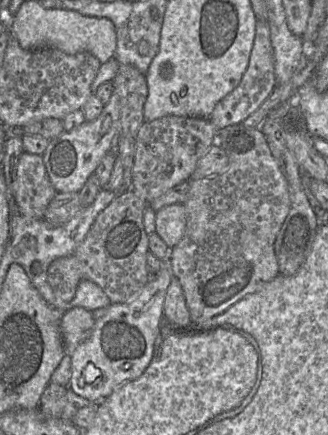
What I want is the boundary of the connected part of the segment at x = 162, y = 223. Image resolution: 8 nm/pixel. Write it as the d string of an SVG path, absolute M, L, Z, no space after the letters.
M182 204L165 206L156 212L155 233L170 249L182 239L186 228L186 218L186 209Z

